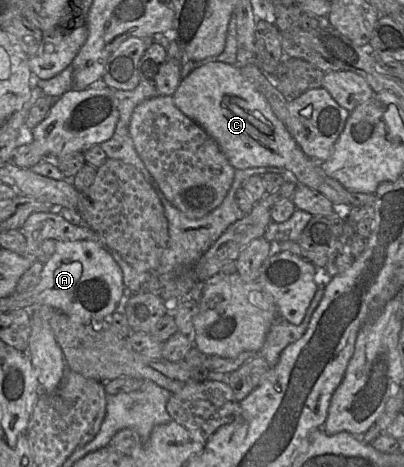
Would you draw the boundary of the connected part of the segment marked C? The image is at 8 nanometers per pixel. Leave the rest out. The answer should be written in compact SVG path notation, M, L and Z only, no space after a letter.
M216 61L196 68L182 79L172 97L175 106L216 142L235 169L280 167L287 170L289 176L295 179L297 183L304 184L325 195L336 206L336 209L349 207L349 191L339 181L328 176L320 162L303 153L287 126L276 117L265 97L241 74L240 67L237 64L230 65Z

